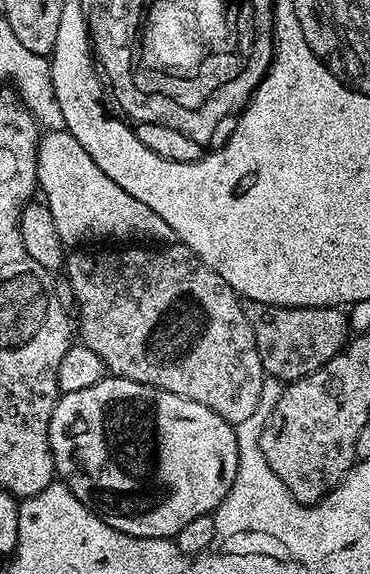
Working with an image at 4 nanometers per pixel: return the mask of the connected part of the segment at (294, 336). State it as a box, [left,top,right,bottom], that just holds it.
[243,297,351,385]

